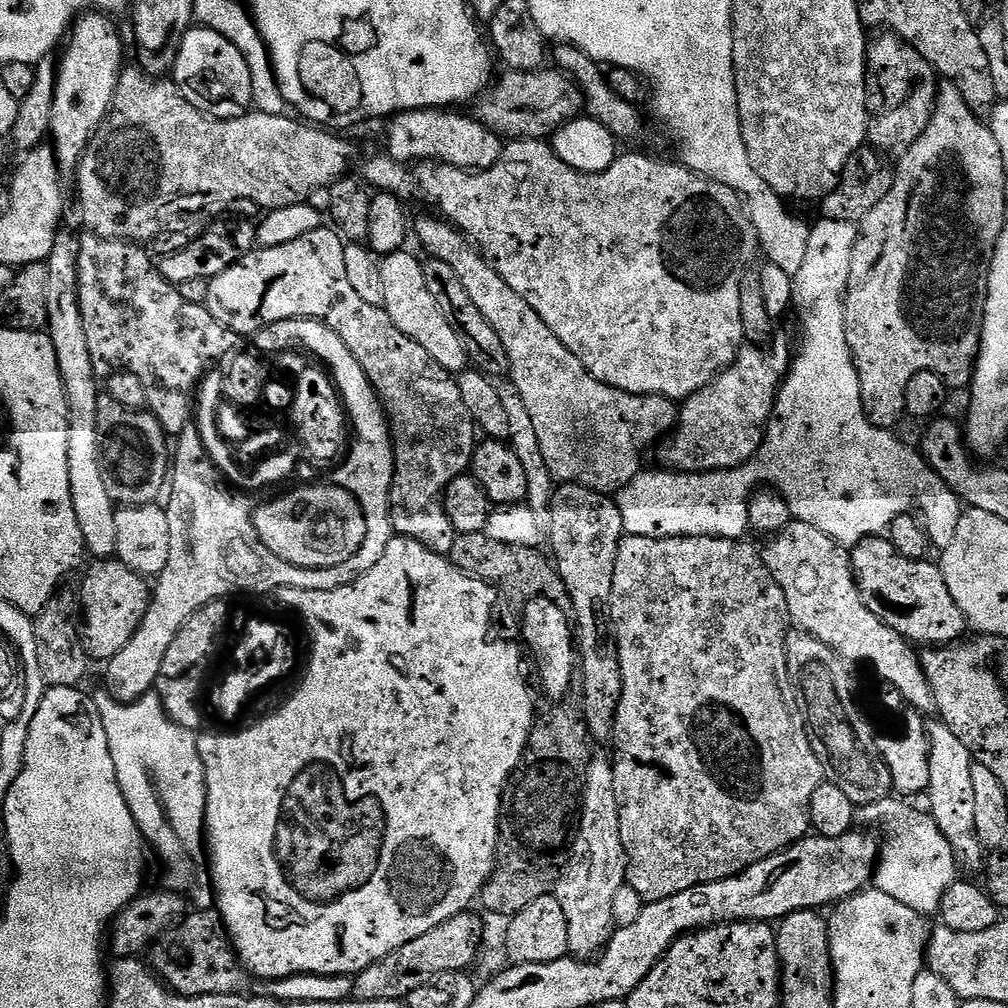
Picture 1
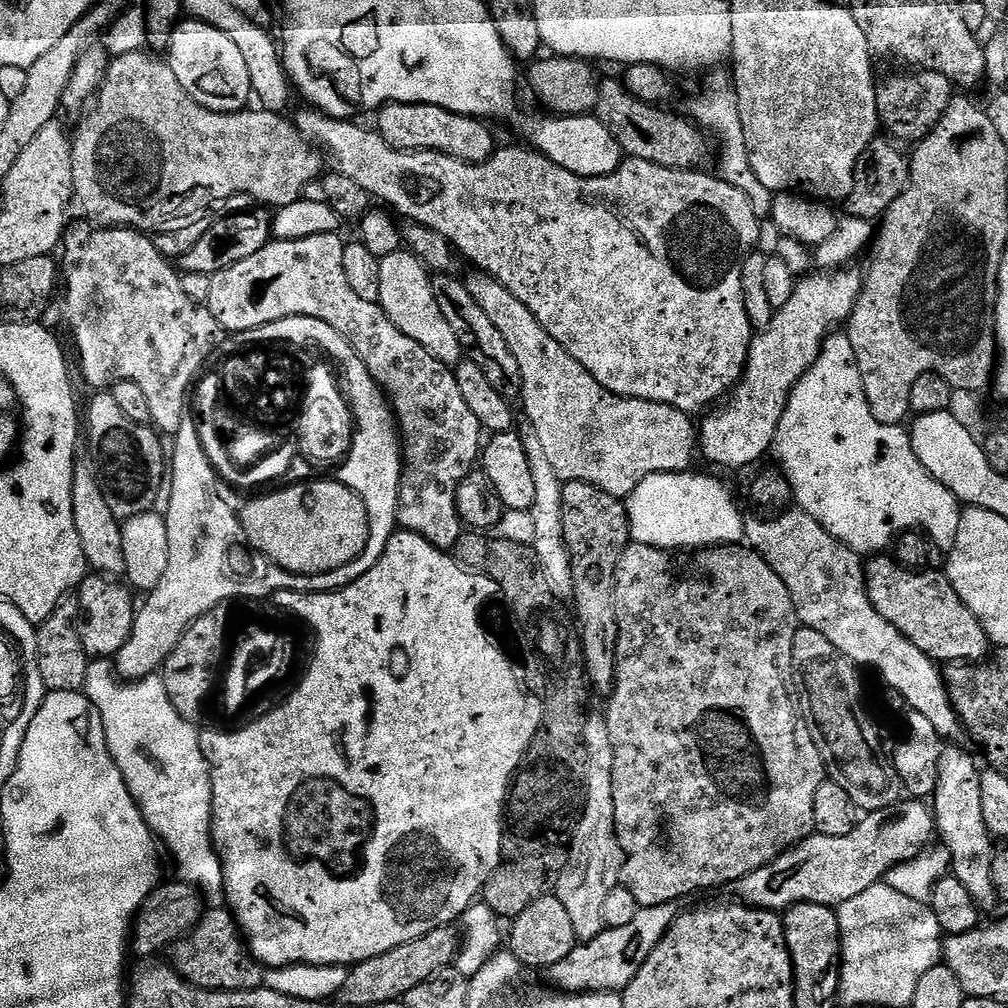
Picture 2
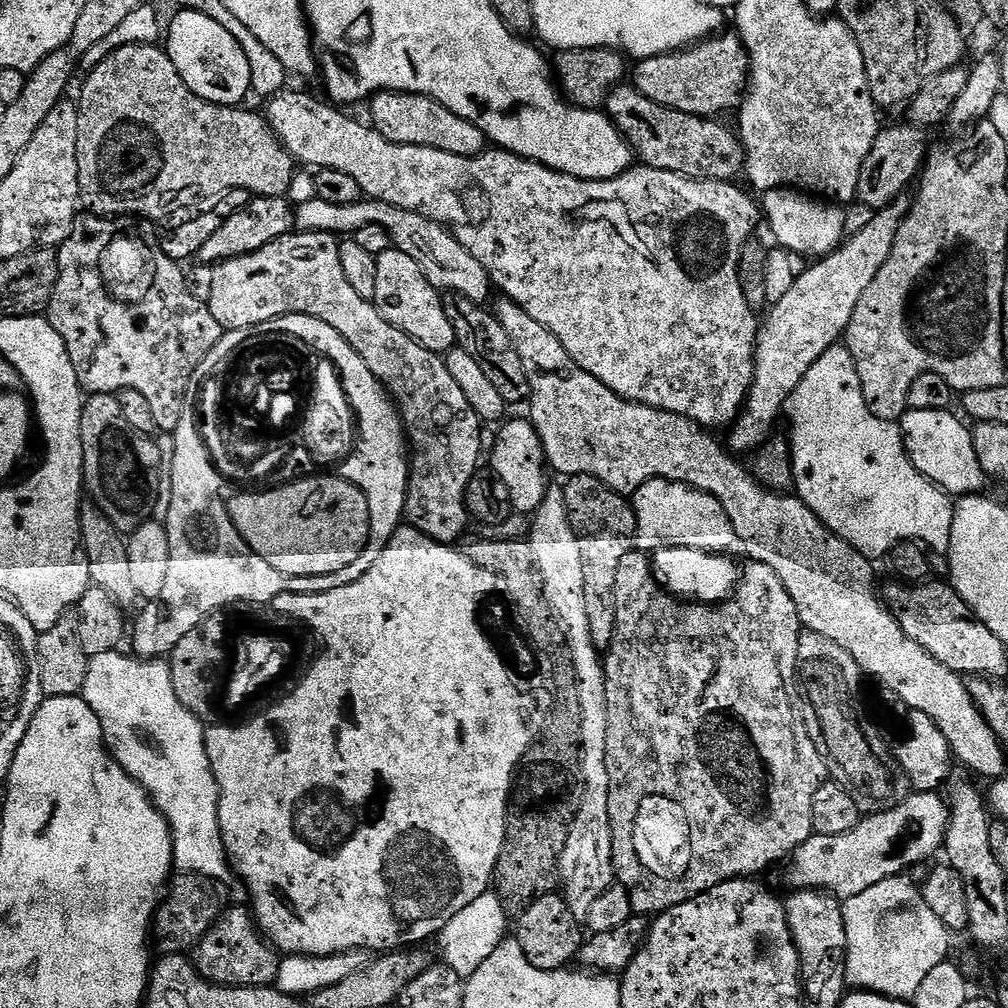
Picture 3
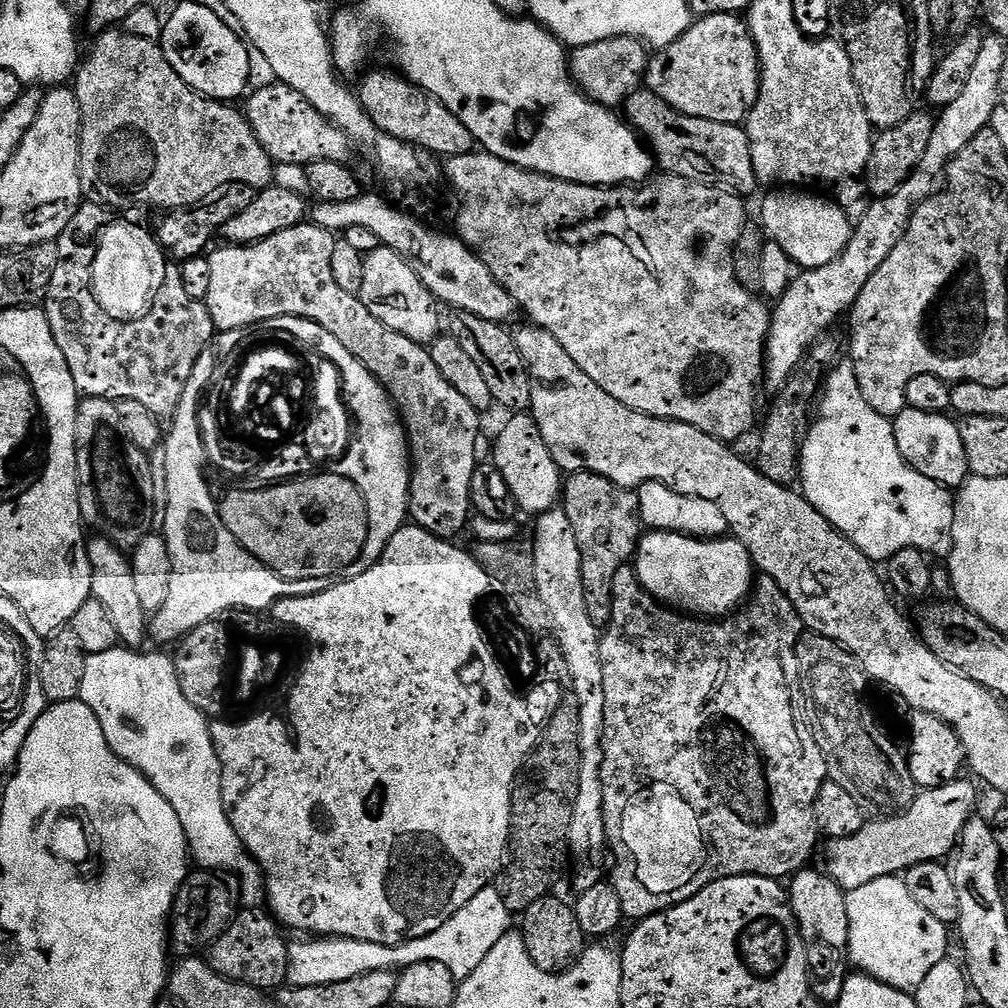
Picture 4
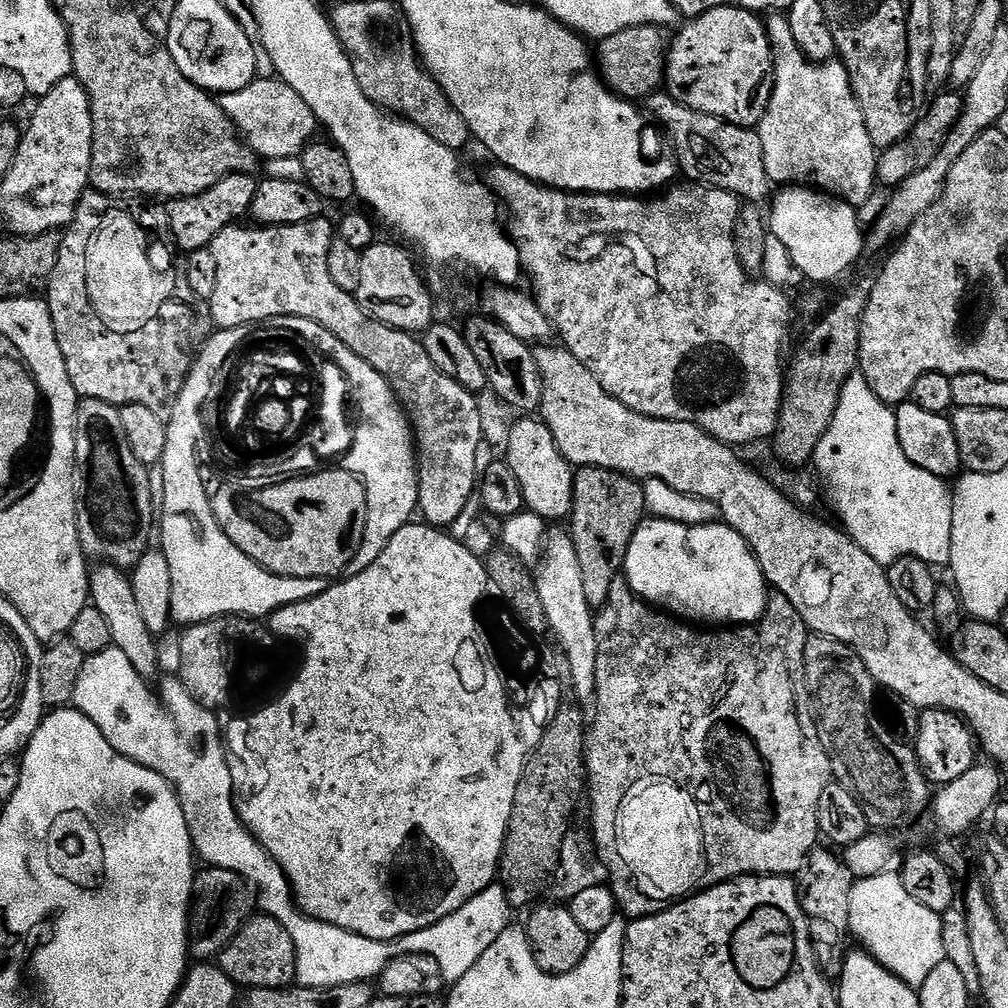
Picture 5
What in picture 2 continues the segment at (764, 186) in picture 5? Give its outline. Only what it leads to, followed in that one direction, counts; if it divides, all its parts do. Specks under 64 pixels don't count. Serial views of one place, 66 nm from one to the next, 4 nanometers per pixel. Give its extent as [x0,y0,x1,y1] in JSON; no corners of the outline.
[594,78,709,169]

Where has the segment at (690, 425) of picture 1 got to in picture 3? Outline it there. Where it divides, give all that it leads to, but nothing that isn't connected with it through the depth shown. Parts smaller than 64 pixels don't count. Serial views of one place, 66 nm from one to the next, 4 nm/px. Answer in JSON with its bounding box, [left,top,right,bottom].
[726,206,902,453]

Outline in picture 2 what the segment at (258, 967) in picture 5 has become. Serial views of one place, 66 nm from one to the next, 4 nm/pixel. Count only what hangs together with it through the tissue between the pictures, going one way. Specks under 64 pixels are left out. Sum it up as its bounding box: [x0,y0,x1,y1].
[170,907,266,990]

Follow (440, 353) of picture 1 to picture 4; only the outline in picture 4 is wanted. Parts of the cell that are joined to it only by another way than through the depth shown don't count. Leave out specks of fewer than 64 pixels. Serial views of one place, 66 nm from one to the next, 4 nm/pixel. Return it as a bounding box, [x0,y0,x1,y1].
[359,246,441,346]

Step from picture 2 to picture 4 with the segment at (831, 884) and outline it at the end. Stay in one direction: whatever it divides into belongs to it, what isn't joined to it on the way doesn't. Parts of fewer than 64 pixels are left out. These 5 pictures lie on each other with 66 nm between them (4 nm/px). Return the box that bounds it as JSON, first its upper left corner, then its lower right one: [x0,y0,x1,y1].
[823,778,976,893]

